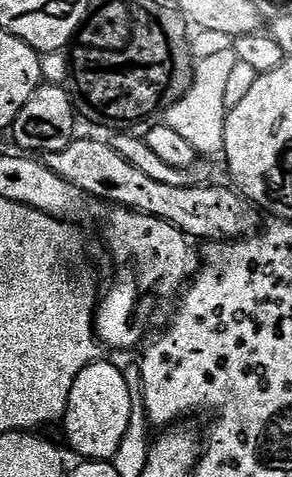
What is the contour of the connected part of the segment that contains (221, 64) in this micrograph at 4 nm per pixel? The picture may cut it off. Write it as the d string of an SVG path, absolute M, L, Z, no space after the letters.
M234 48L219 49L194 66L193 85L187 95L173 102L166 108L164 124L171 127L177 135L187 140L200 156L217 156L224 150L225 119L227 110L224 105L226 84L237 63L237 52Z

